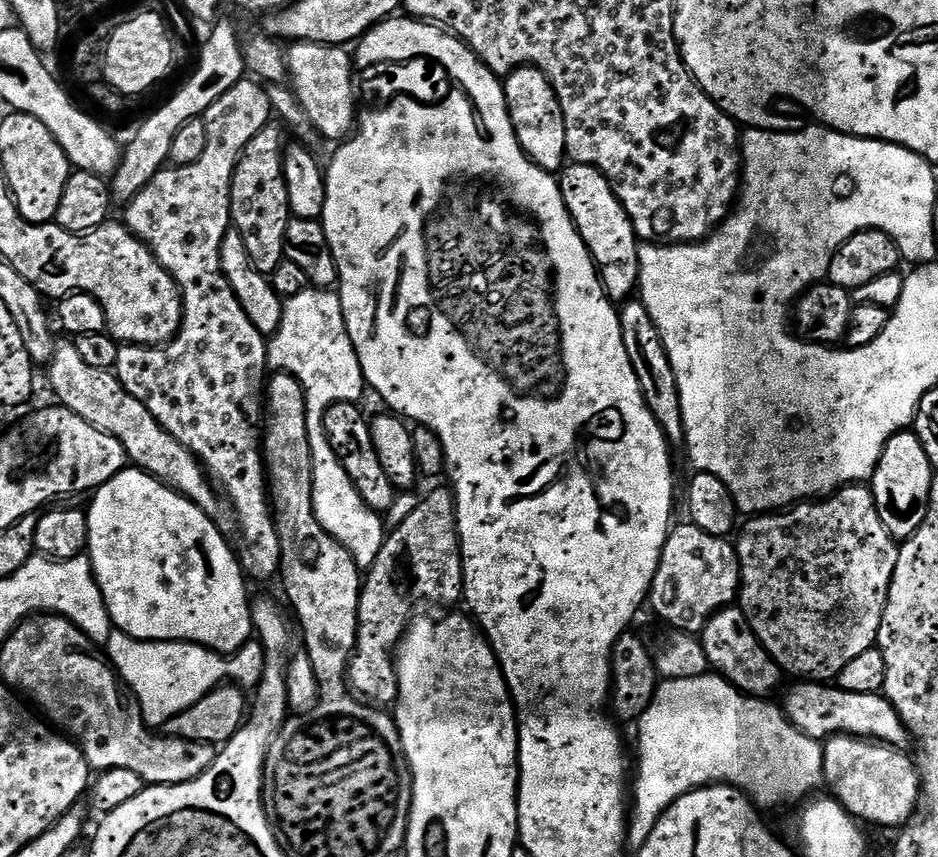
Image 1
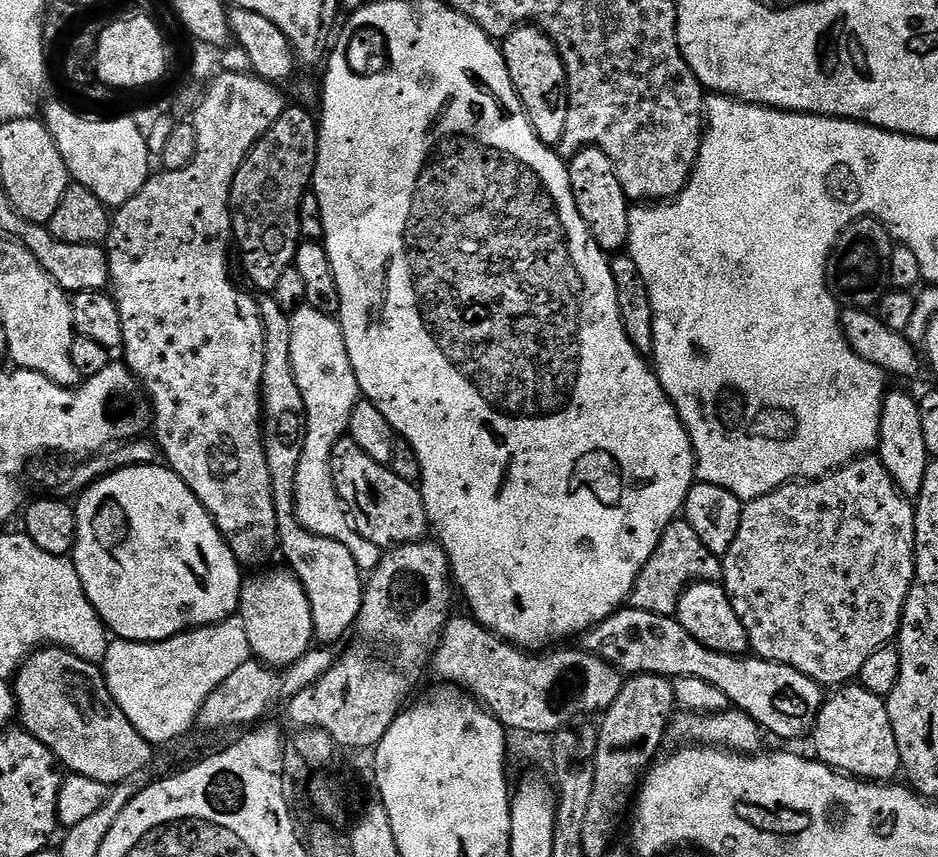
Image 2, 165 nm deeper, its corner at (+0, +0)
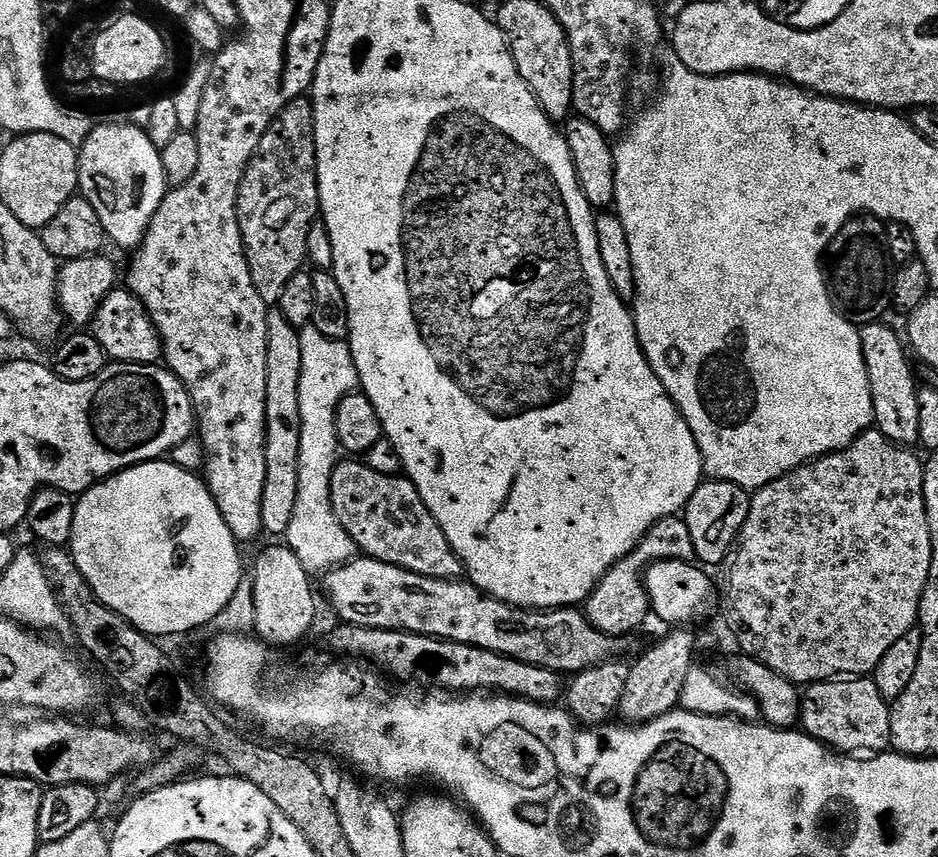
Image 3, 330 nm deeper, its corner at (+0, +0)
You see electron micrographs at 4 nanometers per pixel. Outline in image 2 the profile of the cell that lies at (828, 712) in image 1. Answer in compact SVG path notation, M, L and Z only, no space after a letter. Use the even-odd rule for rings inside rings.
M625 606L583 633L583 651L593 652L625 674L666 676L673 681L698 678L726 694L733 709L754 718L765 733L773 732L784 740L796 740L811 733L816 716L826 699L825 689L785 664L759 658L741 658L710 650L682 627L675 616L650 614Z

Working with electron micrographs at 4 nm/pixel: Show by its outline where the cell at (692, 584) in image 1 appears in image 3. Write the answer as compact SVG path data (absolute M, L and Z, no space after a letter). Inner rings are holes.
M683 515L667 516L654 526L614 566L606 570L604 577L598 582L598 586L588 595L588 599L582 605L582 611L593 626L602 630L607 636L624 638L627 632L643 626L650 620L650 605L648 591L644 585L644 576L648 573L649 564L657 564L663 560L696 560L694 542L690 539L690 526L686 526Z

